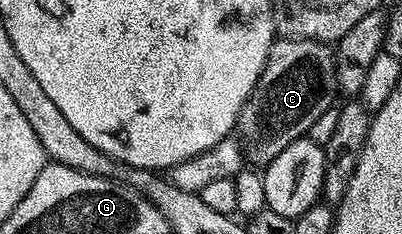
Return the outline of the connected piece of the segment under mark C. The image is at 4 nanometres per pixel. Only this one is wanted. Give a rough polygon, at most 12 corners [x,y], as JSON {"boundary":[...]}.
{"boundary":[[274,42],[235,128],[250,164],[334,102],[334,48]]}

